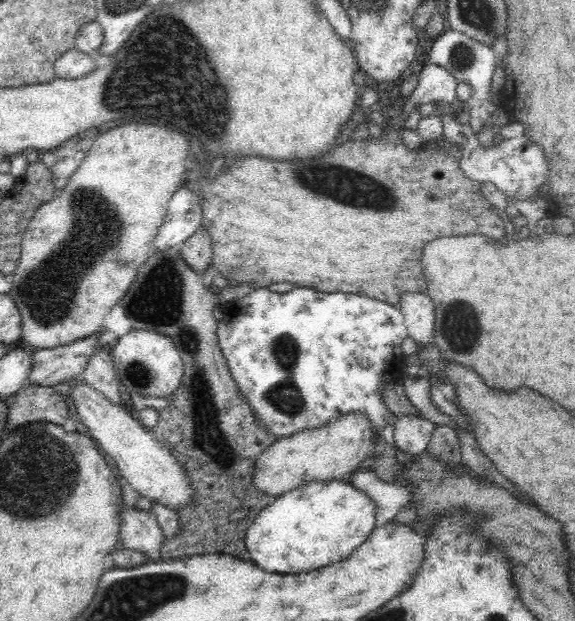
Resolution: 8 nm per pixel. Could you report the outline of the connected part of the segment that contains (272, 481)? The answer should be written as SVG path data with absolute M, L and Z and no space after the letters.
M351 411L319 428L302 430L277 439L255 464L253 482L257 491L279 496L311 481L346 480L375 447L375 427L365 413Z

